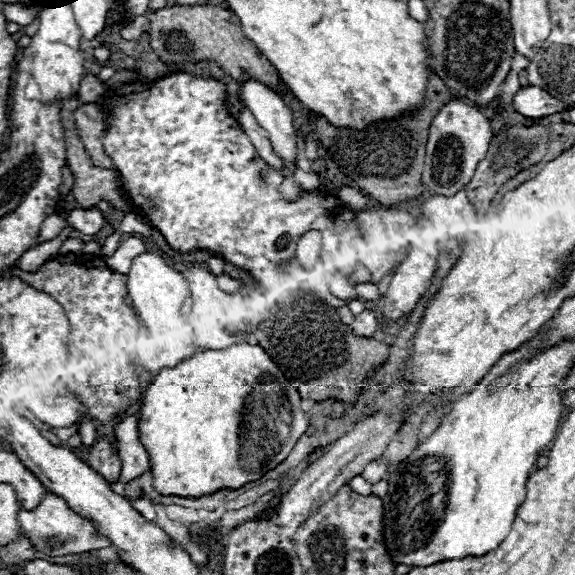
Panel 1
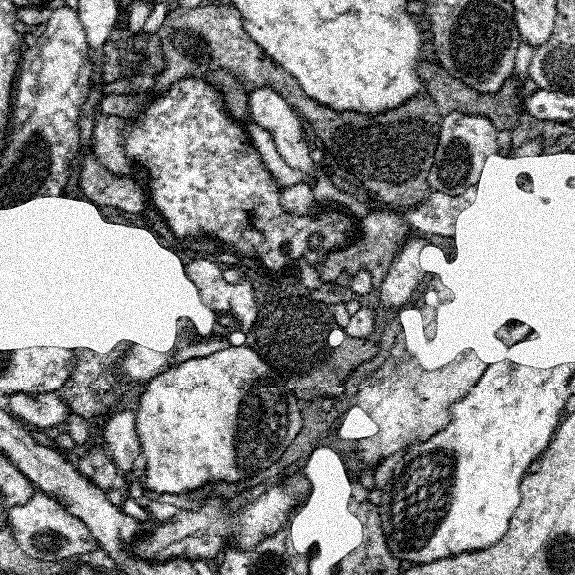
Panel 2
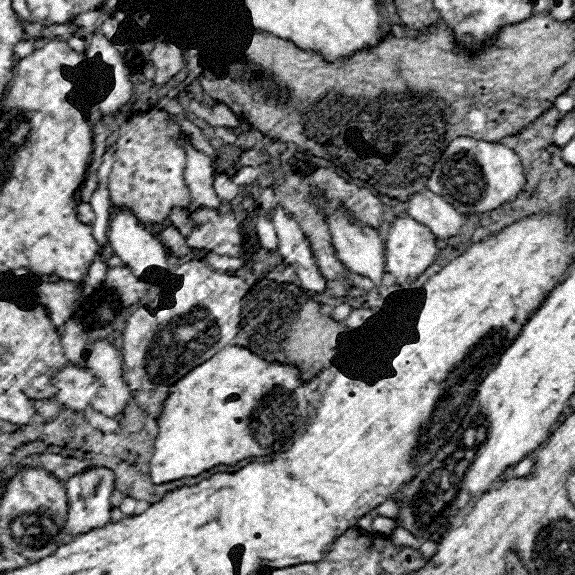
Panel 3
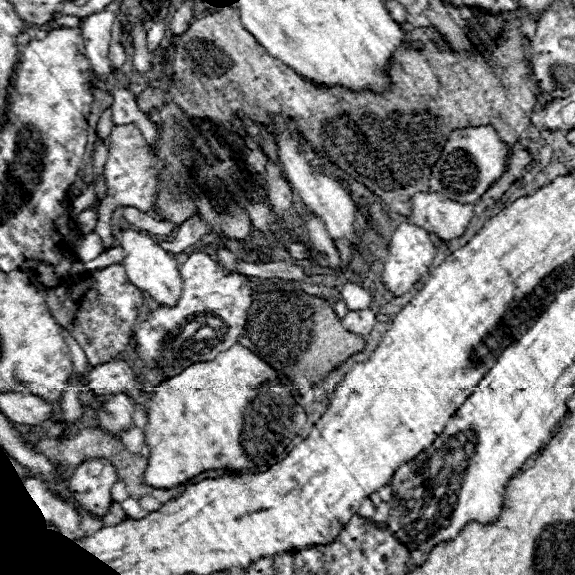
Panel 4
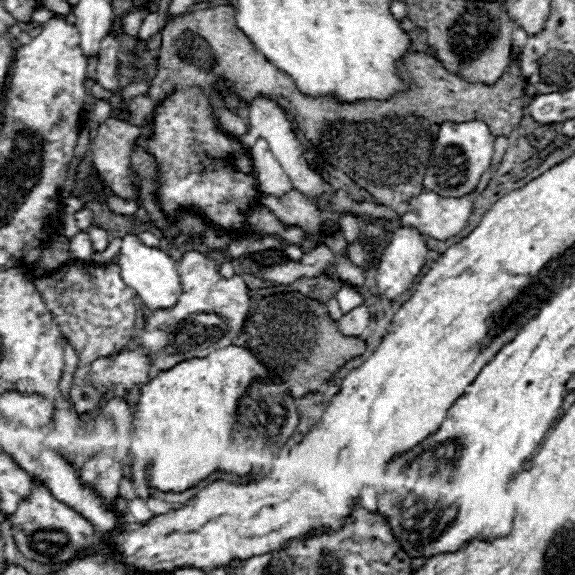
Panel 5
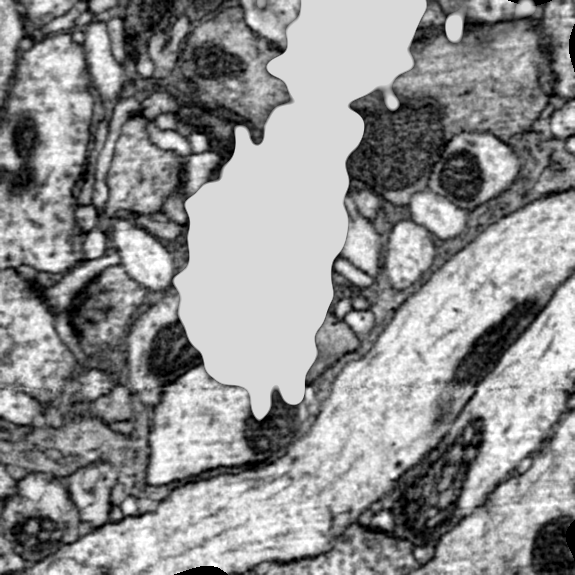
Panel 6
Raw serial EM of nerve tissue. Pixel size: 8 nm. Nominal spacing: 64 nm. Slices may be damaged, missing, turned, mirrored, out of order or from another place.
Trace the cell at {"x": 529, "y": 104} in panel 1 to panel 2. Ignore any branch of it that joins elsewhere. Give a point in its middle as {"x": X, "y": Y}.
{"x": 544, "y": 106}

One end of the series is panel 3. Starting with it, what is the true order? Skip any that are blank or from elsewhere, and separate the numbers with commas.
3, 6, 4, 5, 2, 1

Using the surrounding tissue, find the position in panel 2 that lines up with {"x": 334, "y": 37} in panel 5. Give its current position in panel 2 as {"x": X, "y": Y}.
{"x": 340, "y": 38}

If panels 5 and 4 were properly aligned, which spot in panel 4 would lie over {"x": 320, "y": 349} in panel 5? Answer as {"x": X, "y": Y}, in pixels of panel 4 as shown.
{"x": 326, "y": 350}

